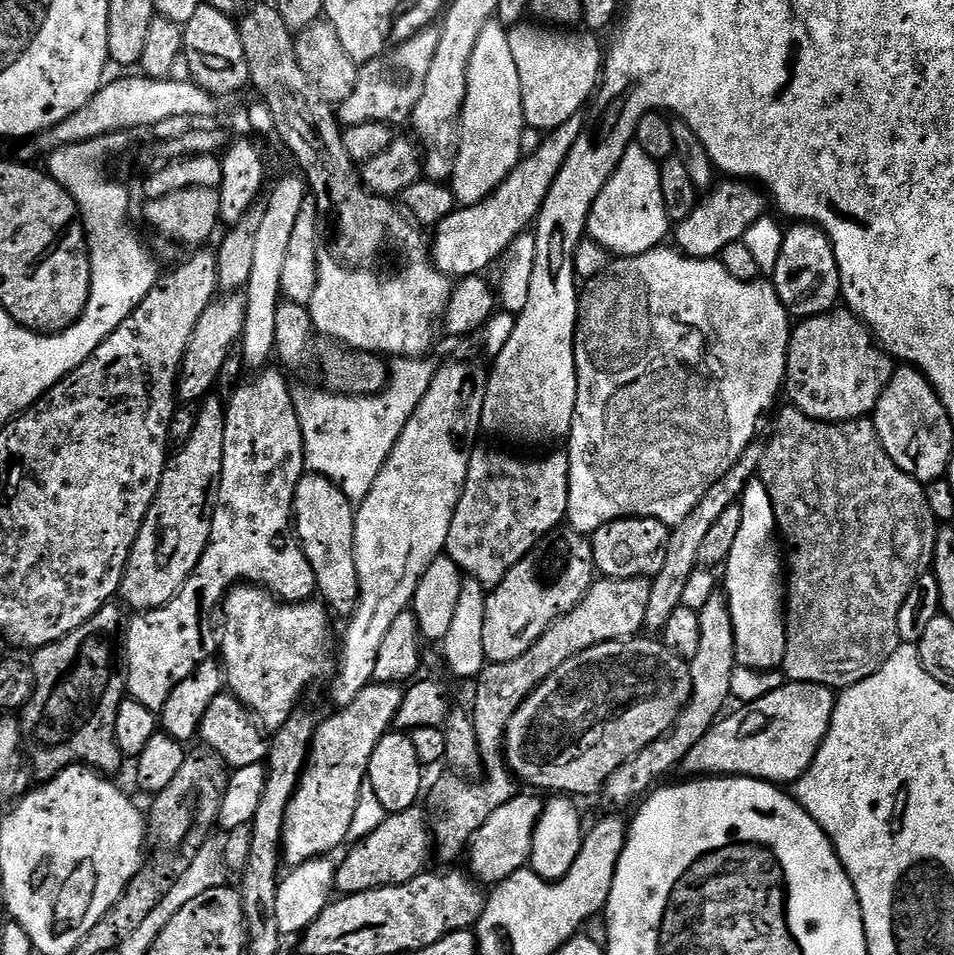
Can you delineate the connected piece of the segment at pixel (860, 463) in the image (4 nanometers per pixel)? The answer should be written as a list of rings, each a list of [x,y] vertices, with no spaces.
[[[785,406],[776,416],[776,429],[772,432],[768,444],[763,445],[764,453],[760,463],[758,478],[770,496],[774,508],[774,518],[779,539],[786,549],[786,654],[782,665],[787,679],[794,684],[820,684],[824,688],[843,690],[870,678],[901,646],[898,634],[898,610],[902,610],[902,602],[906,602],[906,594],[910,594],[910,586],[919,576],[931,569],[932,555],[936,545],[938,522],[926,502],[925,485],[898,467],[886,454],[882,442],[878,438],[878,430],[871,419],[841,420],[829,422],[815,420],[797,408]]]

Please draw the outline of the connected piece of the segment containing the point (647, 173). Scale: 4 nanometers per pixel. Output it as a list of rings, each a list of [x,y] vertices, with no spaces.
[[[633,142],[629,144],[615,174],[606,182],[602,194],[598,194],[598,198],[594,202],[592,213],[588,216],[587,235],[613,257],[623,258],[646,254],[651,248],[661,247],[665,243],[664,235],[667,232],[669,235],[670,221],[666,214],[666,206],[662,206],[659,163],[652,160],[650,154],[646,154],[646,150],[642,150],[642,146]]]

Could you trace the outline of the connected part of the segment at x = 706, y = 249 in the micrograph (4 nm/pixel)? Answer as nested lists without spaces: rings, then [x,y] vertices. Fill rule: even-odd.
[[[724,178],[697,203],[694,214],[675,225],[675,247],[696,260],[719,257],[730,243],[743,241],[750,226],[766,216],[766,196],[755,183],[739,178]]]

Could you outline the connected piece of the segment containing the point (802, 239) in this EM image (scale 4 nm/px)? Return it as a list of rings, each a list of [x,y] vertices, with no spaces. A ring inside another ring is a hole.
[[[796,222],[784,233],[778,264],[770,277],[782,306],[789,317],[821,316],[837,307],[840,295],[840,271],[834,258],[832,243],[824,231],[814,224]]]

